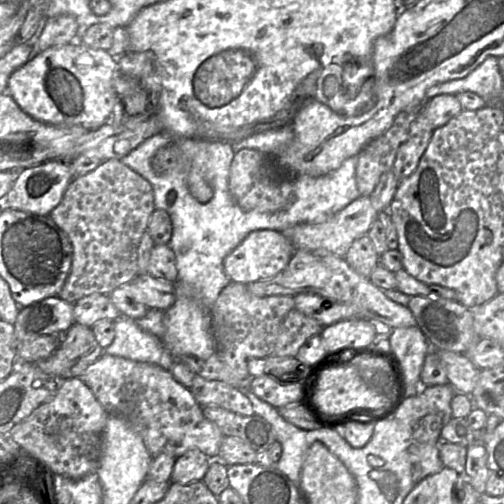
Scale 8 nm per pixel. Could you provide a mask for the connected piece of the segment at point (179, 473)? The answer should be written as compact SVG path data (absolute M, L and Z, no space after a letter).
M192 449L176 458L170 482L189 484L201 481L210 465L210 458L198 449Z

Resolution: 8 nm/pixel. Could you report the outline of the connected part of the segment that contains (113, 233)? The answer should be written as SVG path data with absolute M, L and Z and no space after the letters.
M121 160L102 161L95 170L74 177L61 202L49 214L51 220L67 234L73 248L71 270L57 297L73 304L94 293L109 295L117 287L132 282L139 270L138 246L154 210L151 184Z

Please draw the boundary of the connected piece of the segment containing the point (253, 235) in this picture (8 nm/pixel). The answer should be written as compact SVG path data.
M258 230L251 232L224 259L224 271L232 282L251 284L270 279L282 272L289 264L295 249L291 241L281 232Z

